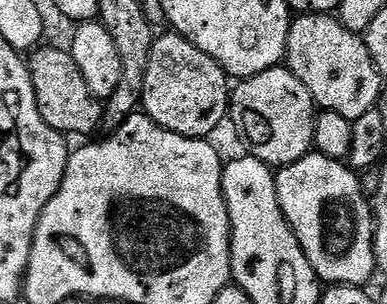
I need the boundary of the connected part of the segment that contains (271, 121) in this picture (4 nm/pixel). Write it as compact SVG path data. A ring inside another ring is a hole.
M279 65L260 73L251 79L243 79L233 88L230 96L229 122L234 122L236 130L242 134L246 142L245 150L264 161L271 169L281 169L300 161L305 155L311 154L314 146L314 120L316 104L313 97L304 89L304 85L290 72L289 67Z

